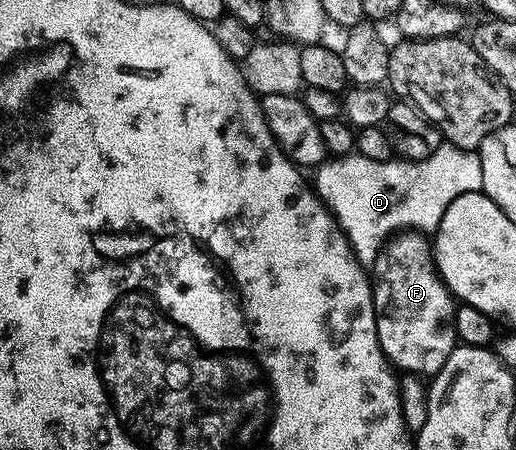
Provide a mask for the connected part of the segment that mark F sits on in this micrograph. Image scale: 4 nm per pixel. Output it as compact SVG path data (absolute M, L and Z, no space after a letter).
M422 232L393 235L379 250L372 274L386 289L386 306L375 305L374 315L376 336L390 365L410 374L437 374L456 345L456 299L438 274L431 239Z

